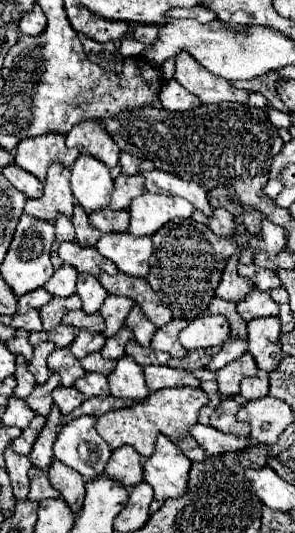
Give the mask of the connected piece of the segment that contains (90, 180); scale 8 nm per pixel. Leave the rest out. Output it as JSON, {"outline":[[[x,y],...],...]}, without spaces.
{"outline":[[[82,153],[72,165],[70,187],[78,205],[86,213],[94,213],[108,207],[114,181],[110,177],[110,169],[104,163]]]}

